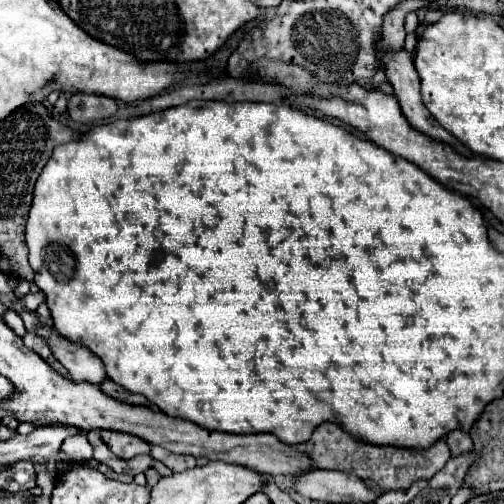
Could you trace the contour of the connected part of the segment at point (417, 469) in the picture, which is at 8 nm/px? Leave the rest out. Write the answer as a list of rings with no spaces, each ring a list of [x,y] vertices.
[[[324,422],[320,424],[312,438],[302,446],[296,446],[300,452],[308,454],[316,468],[324,470],[340,470],[350,476],[358,476],[366,482],[368,488],[376,488],[378,494],[392,492],[392,490],[408,490],[418,480],[430,480],[450,458],[450,450],[446,440],[438,440],[428,450],[410,450],[410,448],[394,448],[394,446],[372,446],[354,440],[348,432],[344,432],[338,424]]]

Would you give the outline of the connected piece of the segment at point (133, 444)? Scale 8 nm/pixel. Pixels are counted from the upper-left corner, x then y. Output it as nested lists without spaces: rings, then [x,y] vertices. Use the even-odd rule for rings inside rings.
[[[102,430],[100,432],[104,444],[118,456],[124,460],[130,460],[134,456],[140,454],[150,454],[150,444],[140,440],[138,436],[132,434],[124,434],[124,432],[112,432],[112,430]]]

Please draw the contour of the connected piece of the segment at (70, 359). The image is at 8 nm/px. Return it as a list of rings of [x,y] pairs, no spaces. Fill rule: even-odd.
[[[40,326],[36,334],[48,342],[54,358],[70,372],[72,380],[100,384],[106,378],[102,360],[98,360],[98,356],[94,356],[86,346],[80,346],[62,338],[56,330],[48,326]]]

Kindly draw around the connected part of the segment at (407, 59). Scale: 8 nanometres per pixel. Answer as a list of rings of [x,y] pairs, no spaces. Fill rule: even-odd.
[[[398,50],[398,52],[390,52],[388,56],[382,58],[384,64],[384,72],[388,82],[394,88],[394,94],[398,94],[398,102],[402,106],[404,116],[408,118],[408,122],[428,134],[434,140],[442,140],[446,144],[450,144],[454,150],[458,150],[460,154],[470,156],[470,150],[464,148],[450,132],[446,132],[436,120],[434,116],[426,110],[426,106],[422,104],[420,98],[420,78],[418,72],[412,64],[412,56],[408,50]]]

